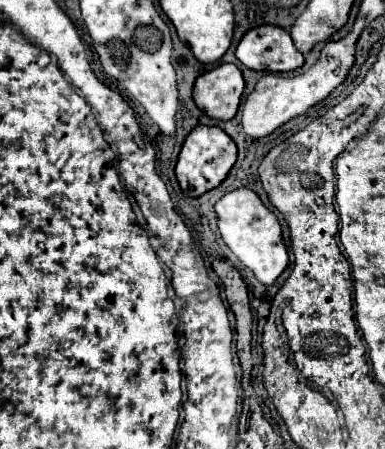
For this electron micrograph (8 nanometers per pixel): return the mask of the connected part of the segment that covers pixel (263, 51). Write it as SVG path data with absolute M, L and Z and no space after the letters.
M261 25L255 27L251 31L247 31L241 39L241 43L235 49L235 57L253 71L269 71L269 73L283 73L283 71L293 71L299 69L303 65L303 55L301 51L297 51L297 47L293 45L291 35L275 25Z

